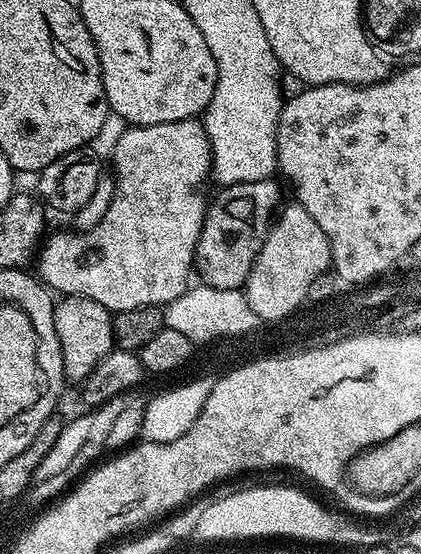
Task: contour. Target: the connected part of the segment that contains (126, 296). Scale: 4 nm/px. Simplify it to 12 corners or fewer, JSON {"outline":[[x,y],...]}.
{"outline":[[199,118],[128,125],[106,217],[38,252],[107,311],[188,290],[210,195]]}

